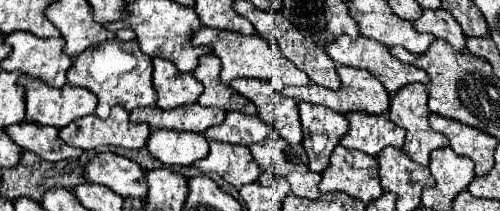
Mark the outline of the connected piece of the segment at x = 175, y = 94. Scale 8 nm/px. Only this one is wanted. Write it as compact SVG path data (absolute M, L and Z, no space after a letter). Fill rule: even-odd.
M153 58L153 86L157 90L157 106L163 110L195 104L203 92L203 84L193 74L179 72L175 64L163 58Z

